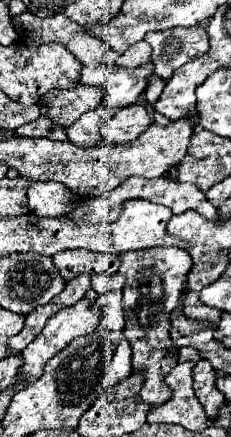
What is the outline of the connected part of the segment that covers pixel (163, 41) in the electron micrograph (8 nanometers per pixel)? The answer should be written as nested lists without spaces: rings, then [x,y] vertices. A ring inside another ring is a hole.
[[[203,26],[149,32],[145,36],[145,42],[151,46],[155,74],[165,82],[179,66],[209,52],[209,36]]]

